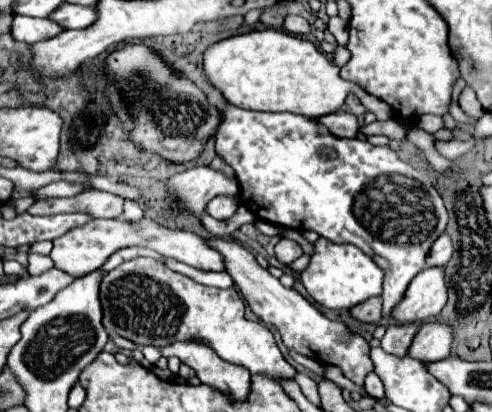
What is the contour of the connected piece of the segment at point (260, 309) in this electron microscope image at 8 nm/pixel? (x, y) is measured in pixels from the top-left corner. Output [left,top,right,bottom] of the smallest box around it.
[208,240,374,387]

